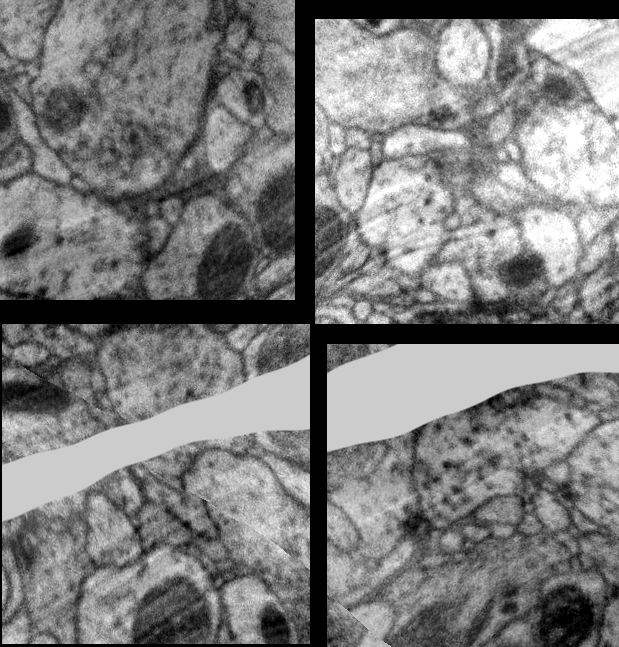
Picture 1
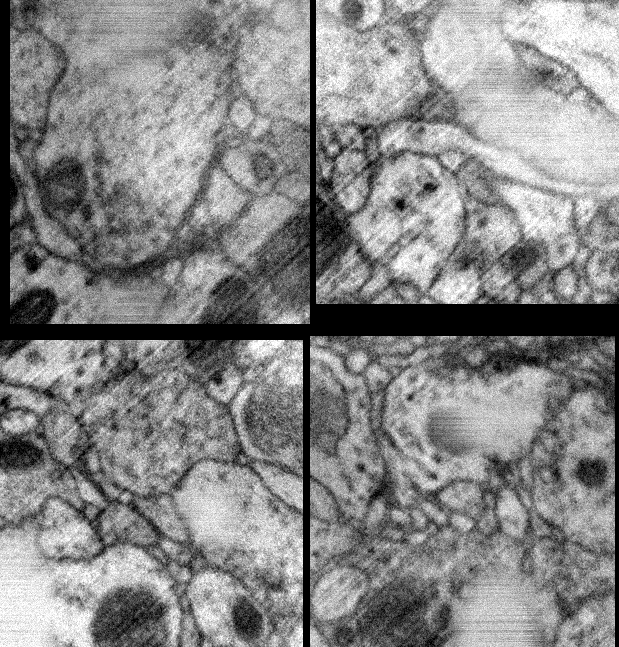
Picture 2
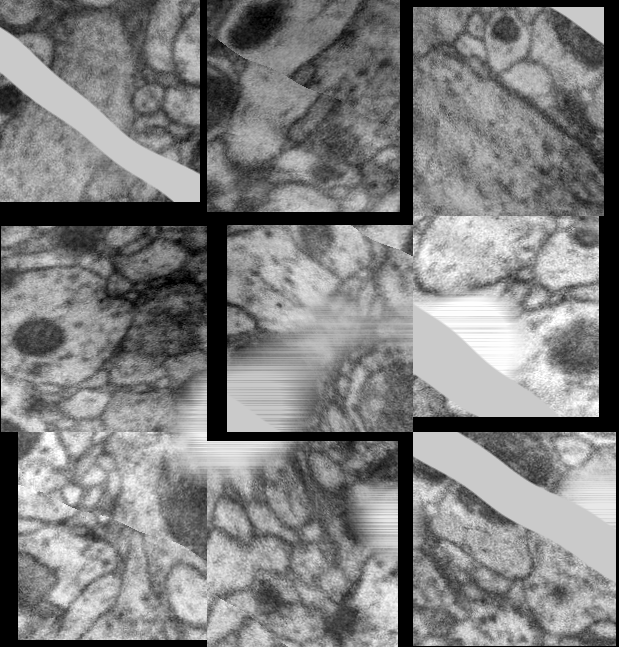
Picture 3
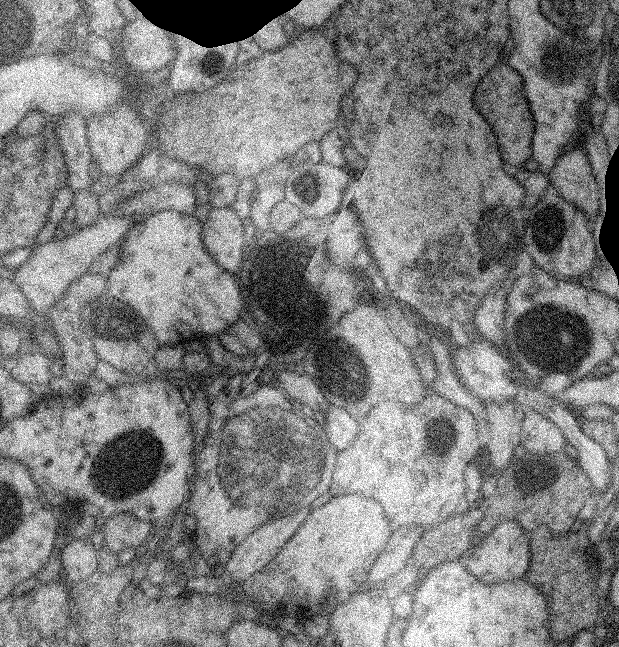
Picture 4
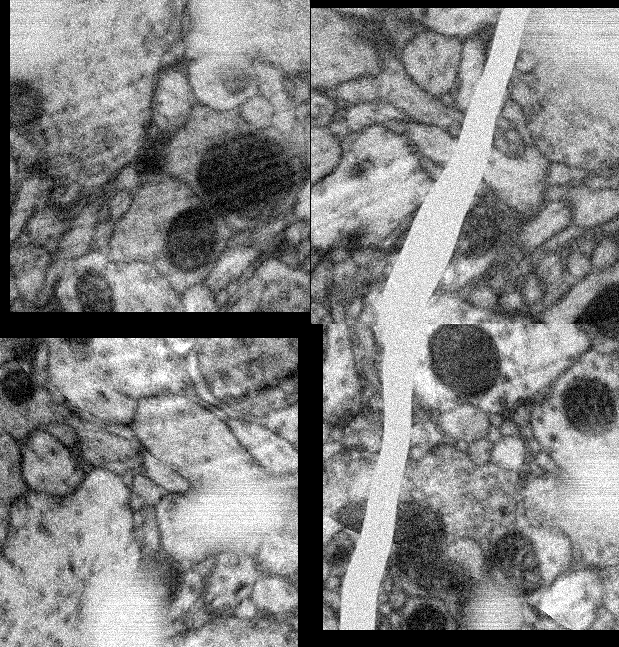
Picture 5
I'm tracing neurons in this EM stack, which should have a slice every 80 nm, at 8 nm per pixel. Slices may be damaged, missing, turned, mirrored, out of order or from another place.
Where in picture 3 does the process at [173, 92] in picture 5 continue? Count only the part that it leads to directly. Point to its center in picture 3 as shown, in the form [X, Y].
[528, 78]

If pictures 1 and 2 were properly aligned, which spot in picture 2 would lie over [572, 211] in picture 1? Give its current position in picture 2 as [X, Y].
[573, 193]

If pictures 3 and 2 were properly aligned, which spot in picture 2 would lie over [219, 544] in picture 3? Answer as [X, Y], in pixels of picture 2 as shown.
[554, 206]

